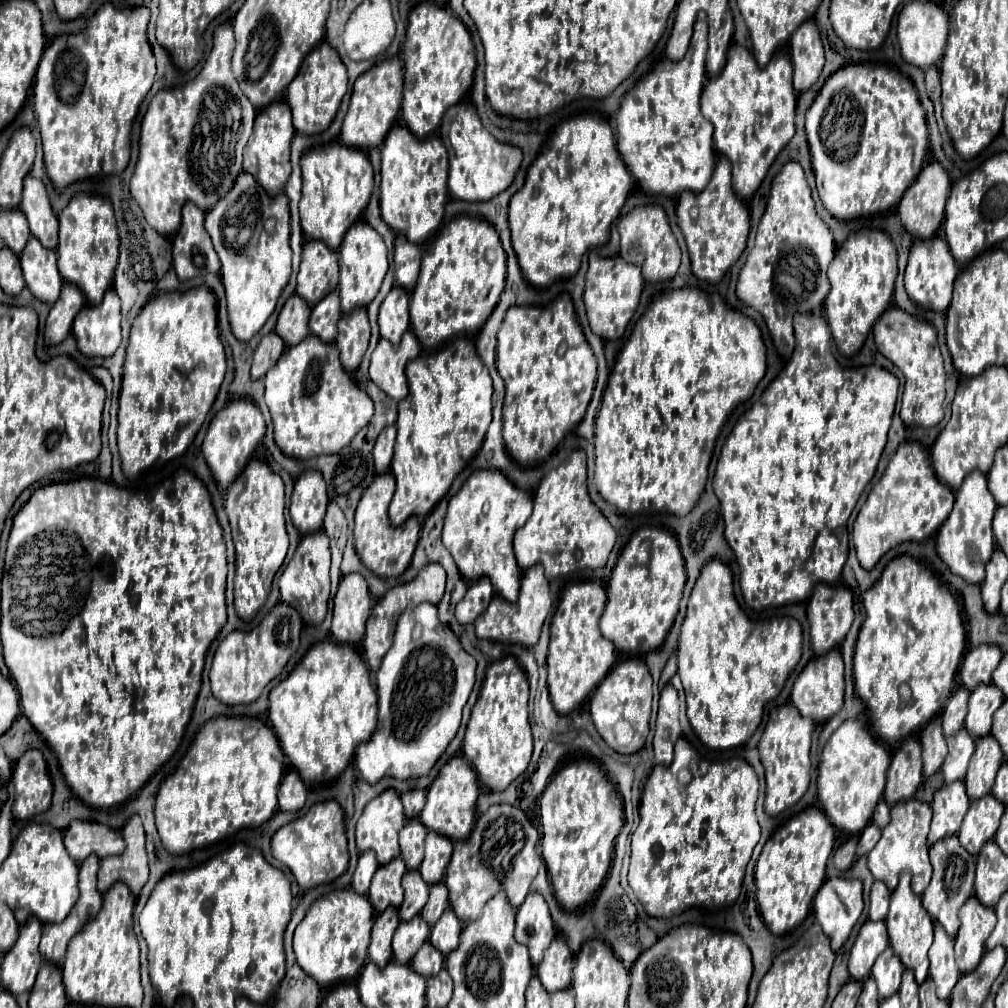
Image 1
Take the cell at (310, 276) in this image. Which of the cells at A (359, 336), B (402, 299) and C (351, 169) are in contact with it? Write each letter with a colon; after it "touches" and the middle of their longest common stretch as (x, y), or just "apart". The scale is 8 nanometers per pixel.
A: apart
B: apart
C: touches (324, 243)

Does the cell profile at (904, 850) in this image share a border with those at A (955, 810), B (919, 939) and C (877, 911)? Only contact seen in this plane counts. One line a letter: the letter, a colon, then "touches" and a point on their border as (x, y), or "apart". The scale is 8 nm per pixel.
A: touches (930, 825)
B: touches (910, 883)
C: touches (884, 883)

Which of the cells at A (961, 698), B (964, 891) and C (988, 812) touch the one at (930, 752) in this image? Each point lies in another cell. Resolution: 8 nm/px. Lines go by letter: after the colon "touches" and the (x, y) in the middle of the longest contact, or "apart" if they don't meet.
A: touches (942, 728)
B: apart
C: apart

